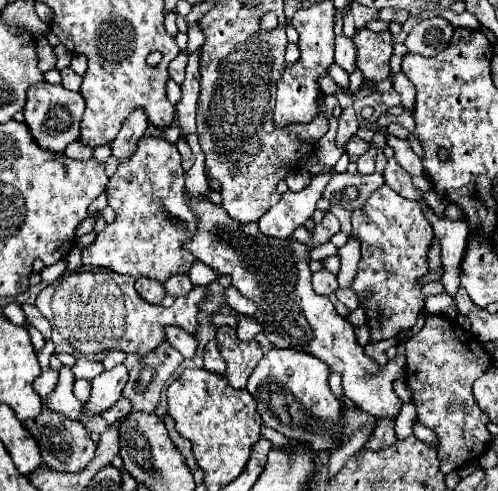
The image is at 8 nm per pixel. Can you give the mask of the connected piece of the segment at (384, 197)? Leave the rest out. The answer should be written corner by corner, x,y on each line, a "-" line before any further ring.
384,184
366,200
362,210
352,212
352,236
362,246
352,290
366,310
370,342
380,342
414,326
424,308
420,278
428,272
428,250
434,240
434,230
418,202
402,198

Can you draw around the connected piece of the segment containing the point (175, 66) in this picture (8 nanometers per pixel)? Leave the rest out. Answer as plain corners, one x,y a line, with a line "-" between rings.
180,52
168,66
168,72
170,72
170,78
176,82
176,84
182,84
184,80
184,68
186,68
186,60
188,60
188,54
186,52

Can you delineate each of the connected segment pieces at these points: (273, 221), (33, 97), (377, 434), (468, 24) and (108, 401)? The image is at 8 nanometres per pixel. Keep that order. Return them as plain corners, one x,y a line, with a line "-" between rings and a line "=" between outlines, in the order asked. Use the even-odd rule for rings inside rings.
322,172
312,178
310,186
300,192
286,192
282,200
272,206
260,220
260,234
268,238
288,238
292,232
302,226
312,212
316,210
316,202
322,198
322,192
330,180
328,172
=
40,82
28,90
26,100
26,126
30,128
30,134
34,136
36,144
42,150
62,154
64,148
78,140
80,136
80,120
84,114
84,100
78,92
70,92
62,88
60,84
48,84
=
378,420
370,440
366,442
366,448
368,450
384,450
384,448
388,448
394,442
396,442
394,420
=
450,9
443,11
440,16
448,20
455,28
468,28
477,30
479,28
479,22
474,14
465,11
461,15
454,14
=
124,364
102,372
100,376
96,376
92,380
92,392
88,402
84,404
86,416
98,416
104,410
112,408
120,396
122,396
122,388
126,386
128,380
128,370

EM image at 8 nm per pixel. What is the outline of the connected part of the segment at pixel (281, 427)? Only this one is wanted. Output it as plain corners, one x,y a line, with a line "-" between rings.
272,348
250,376
246,390
258,404
262,422
286,438
306,444
312,452
334,452
344,442
344,414
340,400
328,386
328,366
316,356

